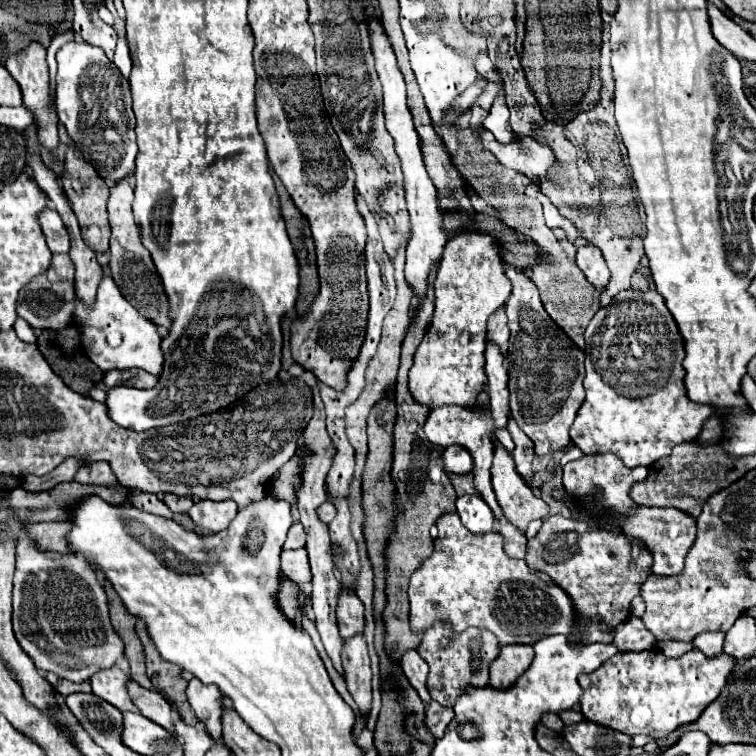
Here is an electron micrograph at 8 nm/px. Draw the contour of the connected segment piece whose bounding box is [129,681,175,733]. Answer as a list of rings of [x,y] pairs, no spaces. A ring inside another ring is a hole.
[[[129,683],[129,695],[133,699],[133,703],[137,705],[139,713],[145,715],[147,719],[159,723],[161,727],[165,727],[167,731],[175,733],[173,729],[173,711],[171,705],[167,703],[167,699],[161,693],[153,693],[143,689],[139,683]]]

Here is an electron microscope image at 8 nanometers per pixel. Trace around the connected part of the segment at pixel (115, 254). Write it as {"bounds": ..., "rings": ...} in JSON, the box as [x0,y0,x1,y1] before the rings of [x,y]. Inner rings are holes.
{"bounds":[107,179,171,329],"rings":[[[121,179],[111,187],[111,197],[107,205],[109,213],[109,223],[111,223],[111,275],[117,287],[121,289],[123,297],[149,321],[163,329],[171,329],[171,317],[169,317],[169,299],[167,293],[163,291],[163,283],[159,279],[159,273],[155,271],[155,265],[151,261],[149,251],[143,247],[139,239],[139,227],[133,221],[131,213],[131,203],[133,203],[133,179]]]}

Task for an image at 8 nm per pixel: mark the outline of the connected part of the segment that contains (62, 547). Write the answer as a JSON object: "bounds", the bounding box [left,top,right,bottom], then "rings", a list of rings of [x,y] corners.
{"bounds":[27,523,71,553],"rings":[[[33,523],[27,525],[27,531],[37,539],[41,549],[71,553],[71,547],[67,547],[67,531],[71,531],[71,523]]]}

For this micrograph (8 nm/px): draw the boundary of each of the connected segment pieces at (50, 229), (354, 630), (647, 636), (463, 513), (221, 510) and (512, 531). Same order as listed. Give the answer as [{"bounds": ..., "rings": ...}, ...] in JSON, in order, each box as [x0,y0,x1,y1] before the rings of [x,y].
[{"bounds":[39,207,71,253],"rings":[[[45,207],[39,215],[39,223],[43,227],[47,247],[51,249],[51,253],[69,253],[71,241],[69,241],[69,233],[67,233],[59,213],[51,207]]]},{"bounds":[337,593,365,641],"rings":[[[341,593],[337,605],[337,619],[339,619],[339,633],[343,641],[363,635],[365,631],[365,617],[363,617],[363,603],[355,593]]]},{"bounds":[613,617,657,651],"rings":[[[629,617],[629,621],[621,623],[615,629],[613,643],[619,647],[619,651],[647,651],[657,647],[657,639],[645,629],[639,617]]]},{"bounds":[455,495,495,533],"rings":[[[463,495],[457,499],[455,507],[457,507],[457,515],[461,517],[463,525],[469,531],[473,531],[473,533],[493,531],[495,517],[479,495]]]},{"bounds":[189,501,239,533],"rings":[[[197,501],[189,509],[189,517],[195,521],[197,527],[203,531],[219,533],[229,527],[229,523],[235,519],[239,507],[233,501]]]},{"bounds":[497,521,527,559],"rings":[[[501,521],[497,531],[505,537],[505,551],[509,557],[513,559],[523,559],[525,557],[525,545],[527,545],[527,537],[515,529],[511,523],[507,521]]]}]

